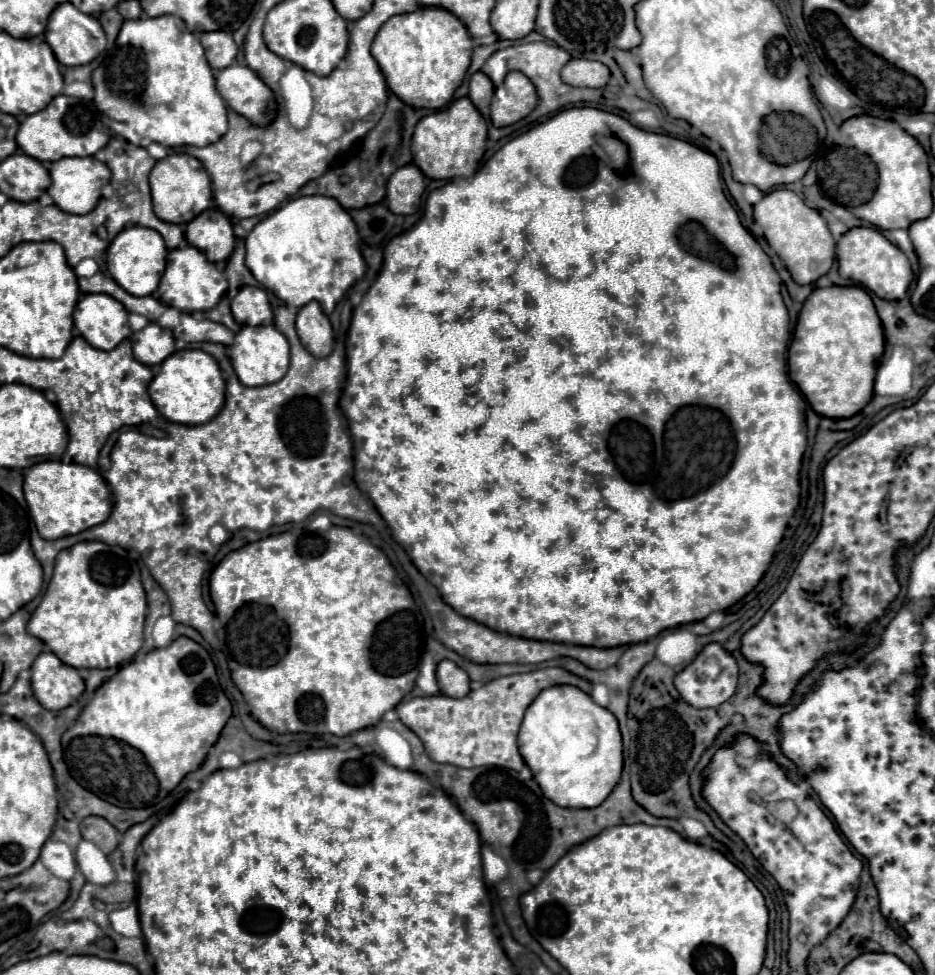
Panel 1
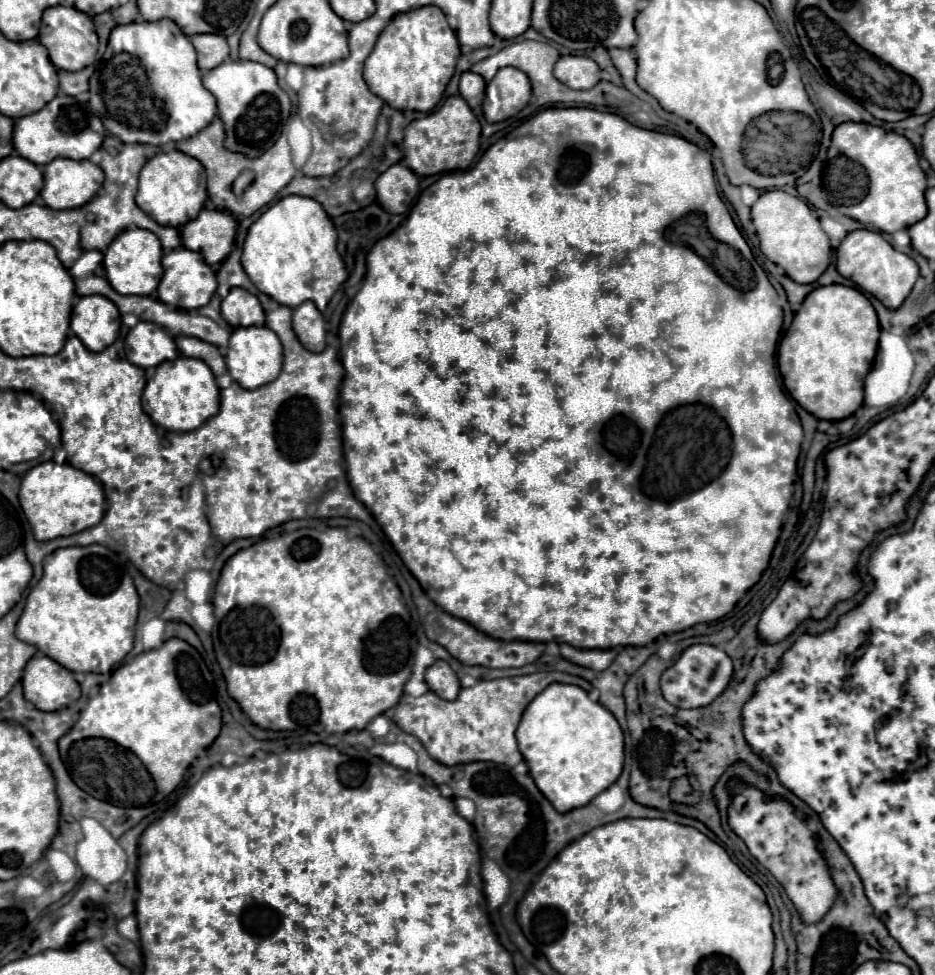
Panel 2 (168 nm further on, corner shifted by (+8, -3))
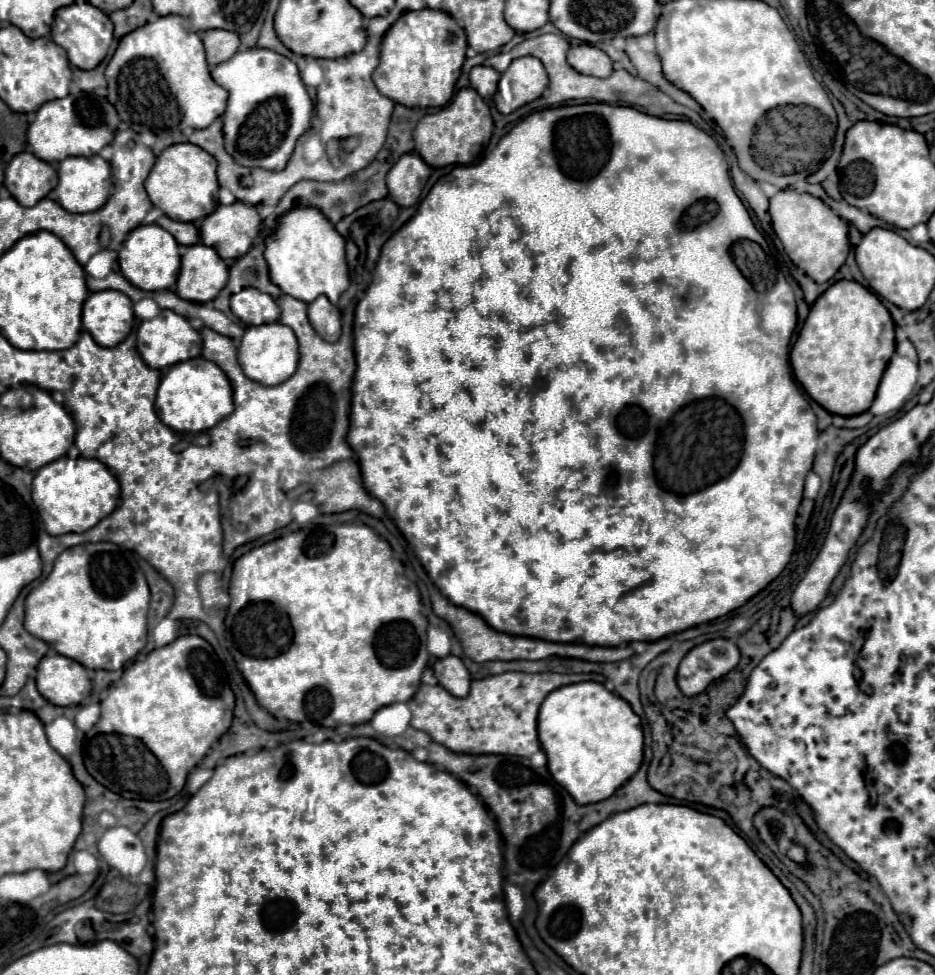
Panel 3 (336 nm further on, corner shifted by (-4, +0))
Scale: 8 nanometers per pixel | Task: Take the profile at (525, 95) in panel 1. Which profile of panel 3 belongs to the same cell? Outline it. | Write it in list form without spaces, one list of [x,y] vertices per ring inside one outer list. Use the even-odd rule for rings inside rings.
[[[534,56],[516,58],[500,76],[494,104],[500,114],[510,114],[520,106],[542,96],[548,76],[542,62]]]

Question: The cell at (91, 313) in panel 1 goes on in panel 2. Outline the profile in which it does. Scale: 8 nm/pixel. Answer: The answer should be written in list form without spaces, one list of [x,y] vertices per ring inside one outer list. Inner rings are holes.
[[[80,297],[72,311],[70,329],[86,349],[104,351],[120,333],[120,311],[106,297]]]

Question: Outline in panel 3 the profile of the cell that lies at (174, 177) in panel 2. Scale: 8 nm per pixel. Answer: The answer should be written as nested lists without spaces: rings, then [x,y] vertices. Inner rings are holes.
[[[174,144],[166,148],[146,180],[146,192],[150,202],[160,208],[168,218],[178,222],[200,220],[218,206],[218,180],[216,180],[216,160],[194,144]]]

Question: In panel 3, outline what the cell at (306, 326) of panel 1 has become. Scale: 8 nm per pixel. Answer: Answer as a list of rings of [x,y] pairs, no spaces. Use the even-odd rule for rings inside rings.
[[[326,296],[308,304],[308,320],[316,334],[326,342],[336,342],[340,338],[340,312]]]

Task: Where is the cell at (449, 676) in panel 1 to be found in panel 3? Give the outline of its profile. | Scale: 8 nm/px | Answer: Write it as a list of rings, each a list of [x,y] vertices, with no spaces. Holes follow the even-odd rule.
[[[458,656],[440,658],[434,664],[434,676],[438,678],[438,684],[444,686],[452,696],[464,698],[470,690],[470,674]]]

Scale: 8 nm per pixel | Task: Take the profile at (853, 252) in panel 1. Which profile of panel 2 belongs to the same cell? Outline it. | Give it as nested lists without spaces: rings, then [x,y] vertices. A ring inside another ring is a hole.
[[[858,229],[846,235],[846,239],[836,249],[836,269],[842,277],[854,281],[862,291],[882,301],[882,305],[888,309],[898,309],[918,279],[916,261],[896,251],[878,231],[868,229]]]

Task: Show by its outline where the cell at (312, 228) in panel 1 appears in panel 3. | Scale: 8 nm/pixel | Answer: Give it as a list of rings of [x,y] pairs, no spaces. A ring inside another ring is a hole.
[[[296,206],[284,212],[276,230],[266,238],[264,258],[268,262],[270,280],[288,296],[302,302],[312,302],[320,294],[328,296],[332,304],[338,302],[340,294],[348,288],[348,264],[346,264],[346,242],[336,232],[334,224],[316,206]]]

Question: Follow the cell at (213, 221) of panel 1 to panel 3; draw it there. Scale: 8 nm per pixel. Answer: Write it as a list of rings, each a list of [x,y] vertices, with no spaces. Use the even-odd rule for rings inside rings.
[[[234,202],[230,206],[218,206],[208,218],[204,218],[200,226],[200,238],[204,246],[212,246],[220,258],[230,260],[230,258],[240,258],[246,254],[252,246],[252,240],[258,236],[258,226],[260,226],[260,216],[254,206],[244,204],[244,202]]]

